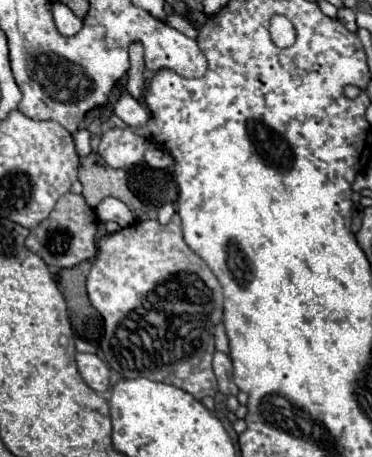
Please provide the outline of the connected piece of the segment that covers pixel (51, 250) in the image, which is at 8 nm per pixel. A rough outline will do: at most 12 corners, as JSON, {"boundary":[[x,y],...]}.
{"boundary":[[68,192],[26,246],[48,266],[96,256],[96,214]]}

